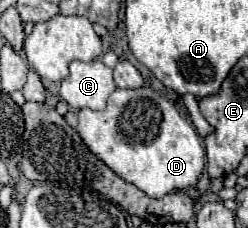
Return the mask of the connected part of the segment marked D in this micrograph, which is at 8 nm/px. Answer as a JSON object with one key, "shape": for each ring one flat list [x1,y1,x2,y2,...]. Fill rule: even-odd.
{"shape":[[117,88,101,112,83,108,79,110,77,132,87,148,103,160,117,176,135,184,151,198,161,198,173,190,195,186,207,164,205,148,197,130,187,122,179,110,153,88,139,90],[125,112,125,126,119,118]]}

